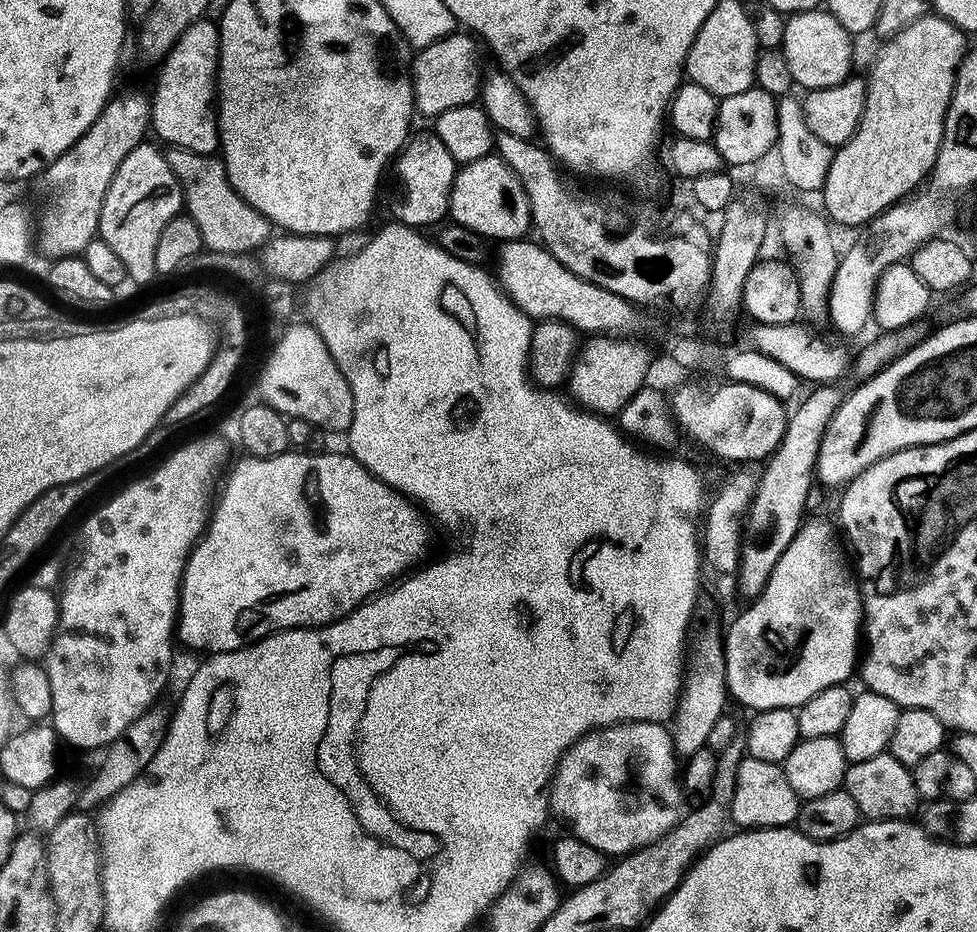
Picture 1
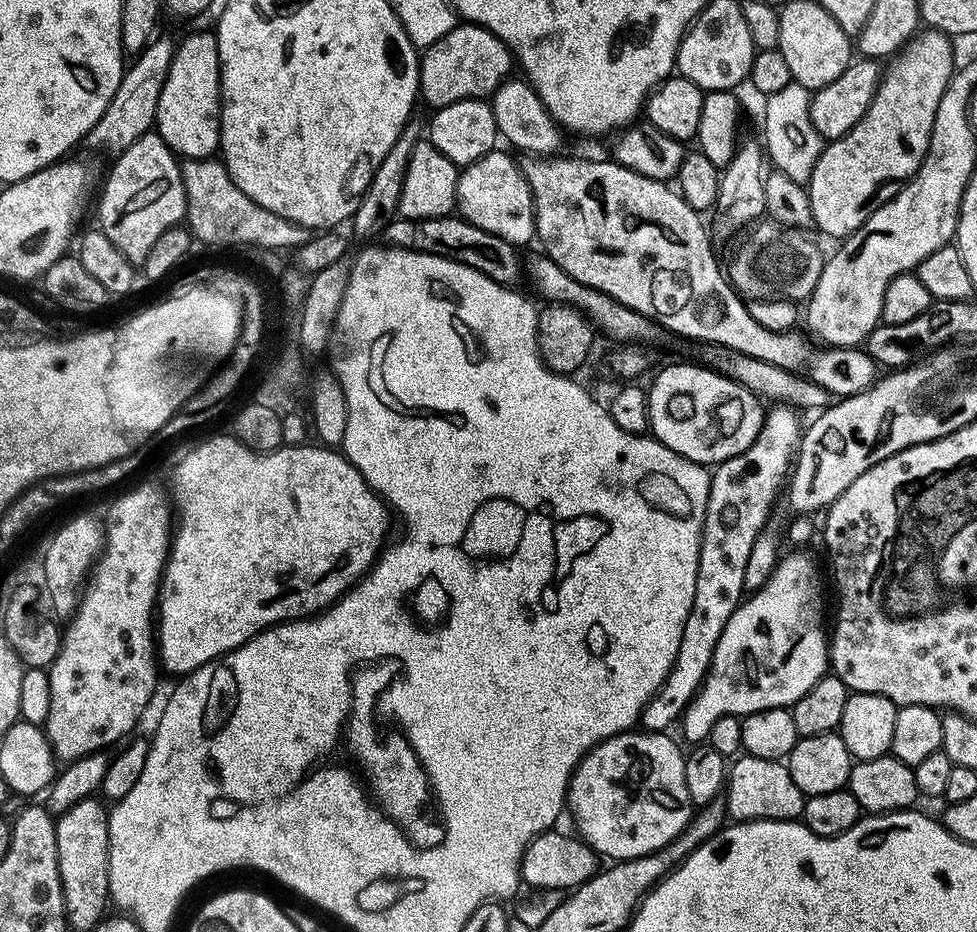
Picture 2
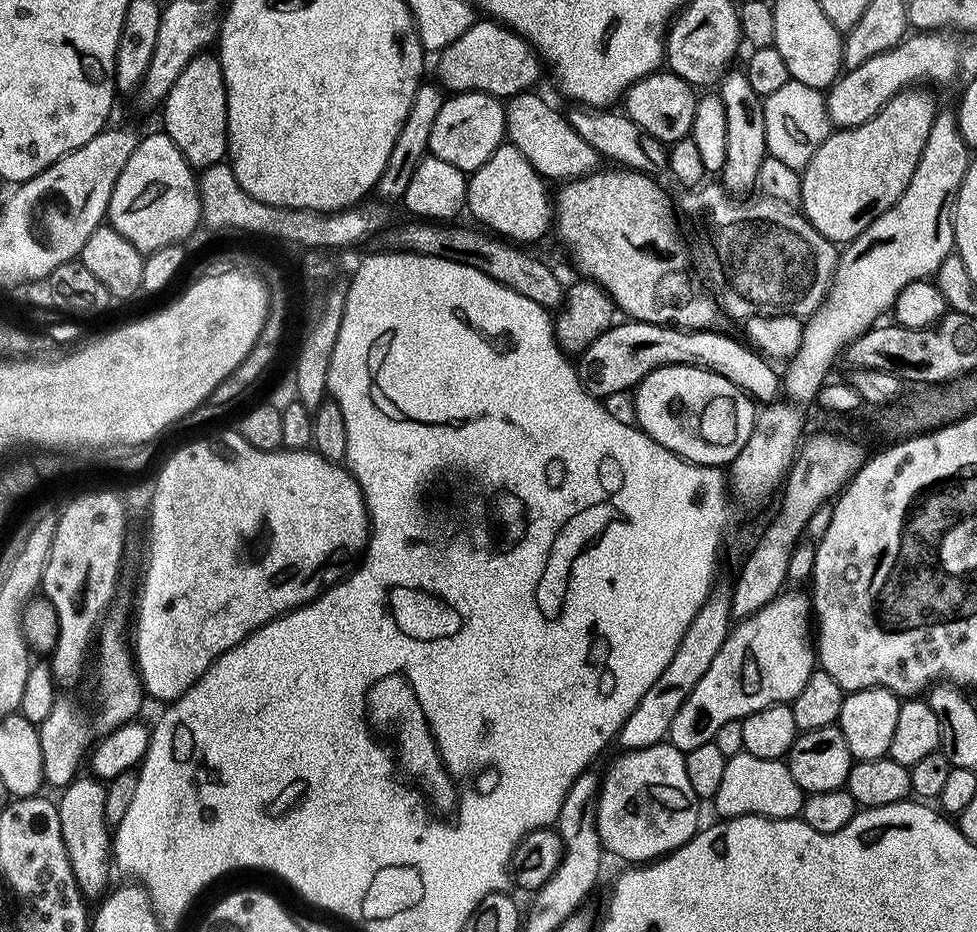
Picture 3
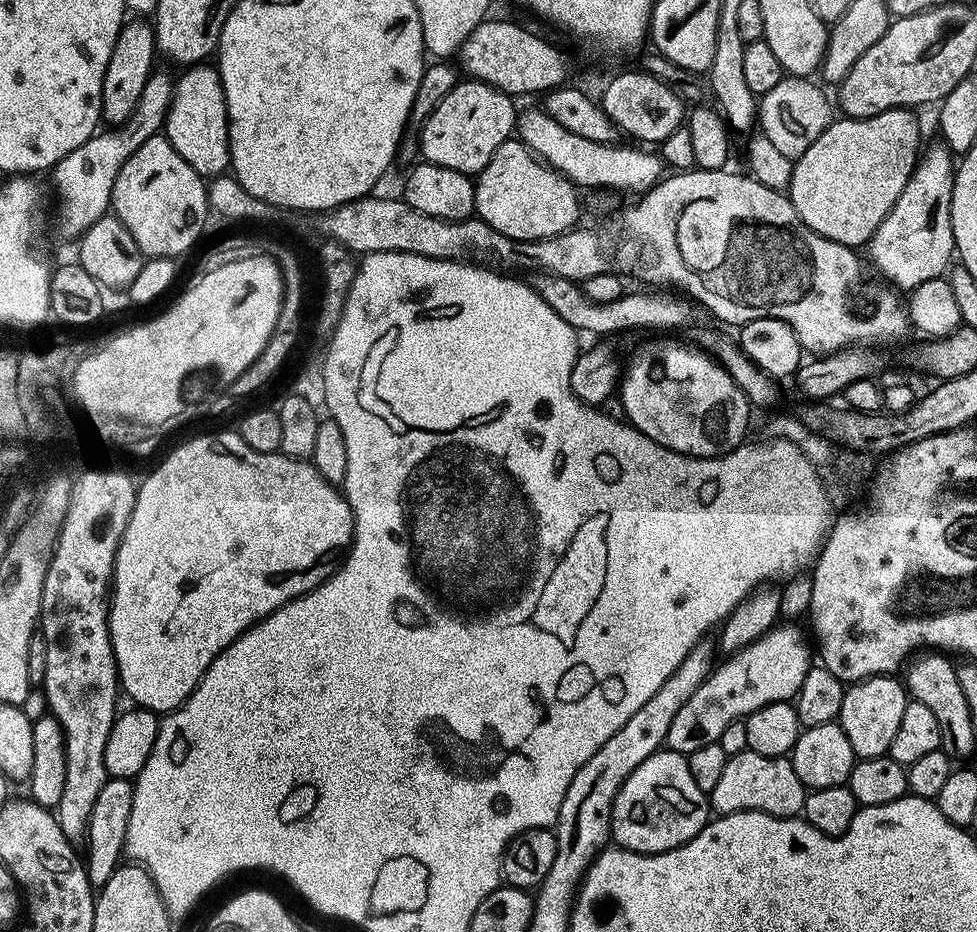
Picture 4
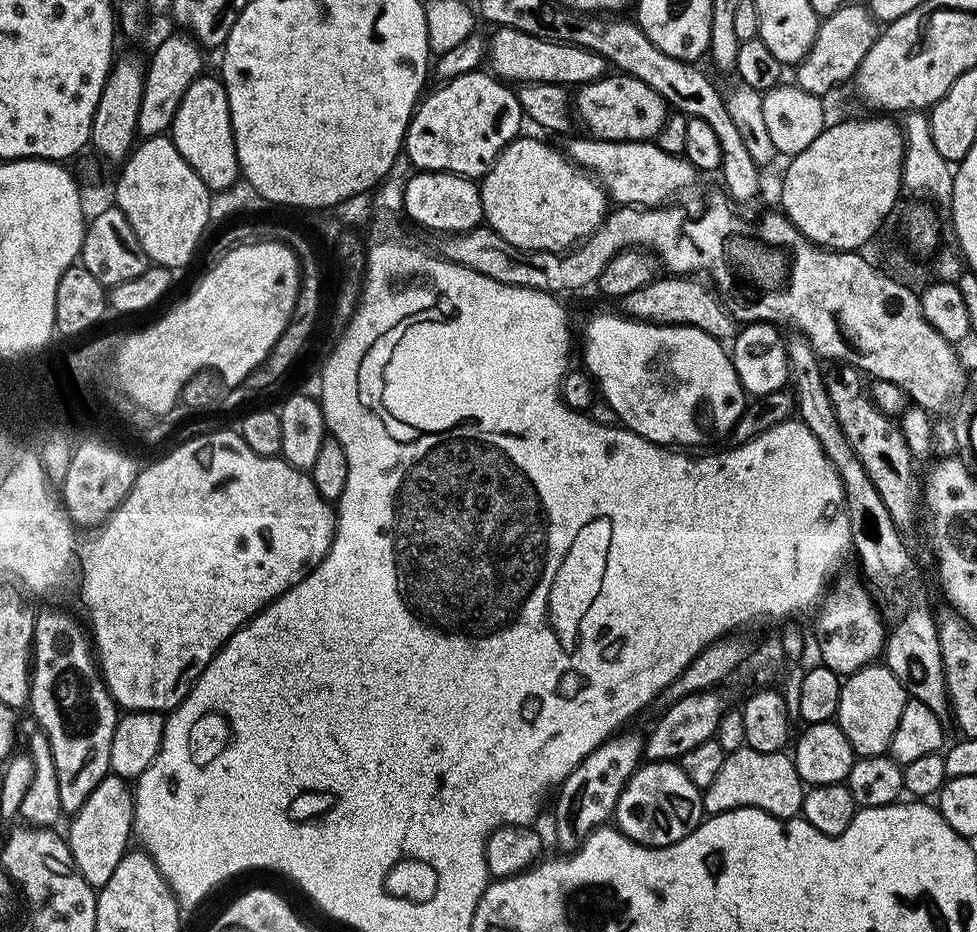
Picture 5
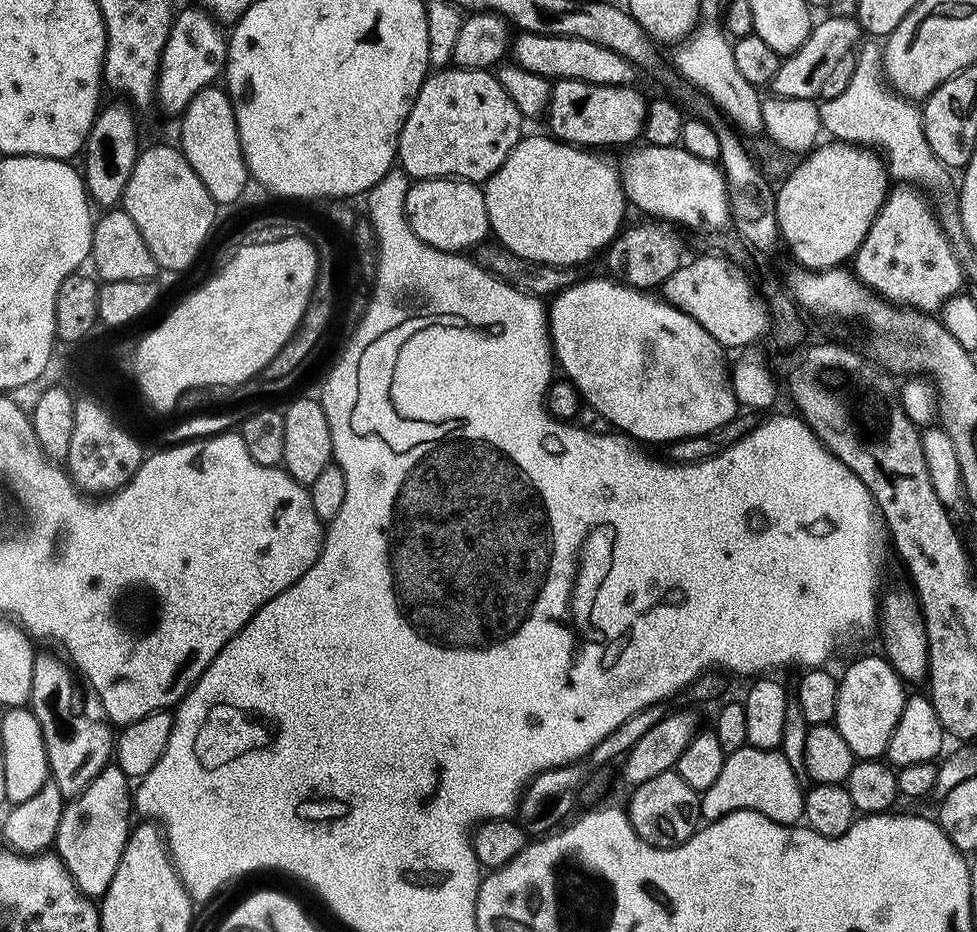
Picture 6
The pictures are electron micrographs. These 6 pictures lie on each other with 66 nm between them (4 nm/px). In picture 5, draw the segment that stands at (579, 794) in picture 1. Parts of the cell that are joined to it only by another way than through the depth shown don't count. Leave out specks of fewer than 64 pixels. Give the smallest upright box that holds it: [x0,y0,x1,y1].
[615,760,705,848]

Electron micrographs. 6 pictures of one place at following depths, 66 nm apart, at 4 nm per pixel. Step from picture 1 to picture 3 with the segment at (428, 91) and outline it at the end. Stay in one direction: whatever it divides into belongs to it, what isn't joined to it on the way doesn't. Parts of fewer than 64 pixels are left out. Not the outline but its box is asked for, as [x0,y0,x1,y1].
[439,18,542,98]

